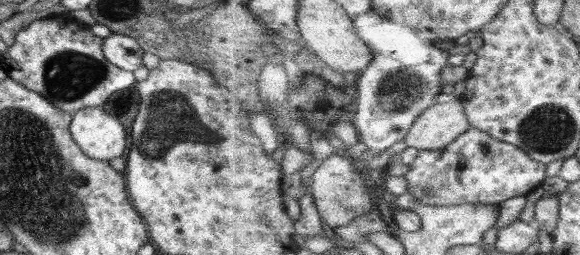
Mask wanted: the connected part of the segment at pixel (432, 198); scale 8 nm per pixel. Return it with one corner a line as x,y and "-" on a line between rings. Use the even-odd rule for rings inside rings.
475,128
443,149
418,151
409,166
410,170
403,175
407,192
417,201
434,206
498,204
512,197
527,197
541,186
547,173
547,165
531,158
517,145
495,140
489,133

